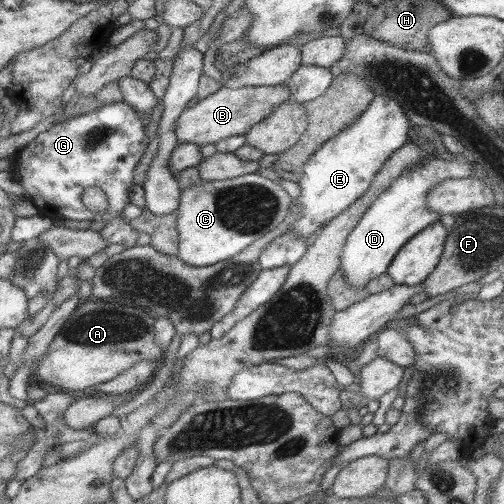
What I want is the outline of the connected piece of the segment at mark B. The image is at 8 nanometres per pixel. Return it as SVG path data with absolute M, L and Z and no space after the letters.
M285 84L275 86L221 86L209 96L198 100L193 106L185 107L174 122L176 148L166 158L166 168L175 176L178 172L197 166L203 159L199 148L215 144L230 137L243 136L254 124L263 120L278 104L290 99Z

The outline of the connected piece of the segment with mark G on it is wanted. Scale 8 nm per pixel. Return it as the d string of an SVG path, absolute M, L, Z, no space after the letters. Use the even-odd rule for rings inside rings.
M123 100L104 104L87 114L71 118L71 120L59 120L46 131L37 134L12 158L12 168L15 168L19 174L18 183L25 190L27 201L37 209L38 215L49 220L103 222L105 226L99 230L99 237L103 241L107 241L107 245L118 244L126 249L136 246L137 231L129 226L129 220L121 218L121 211L130 204L129 190L133 184L133 168L149 141L143 128L138 112ZM92 186L100 188L105 194L107 212L90 212L81 203L83 190Z

